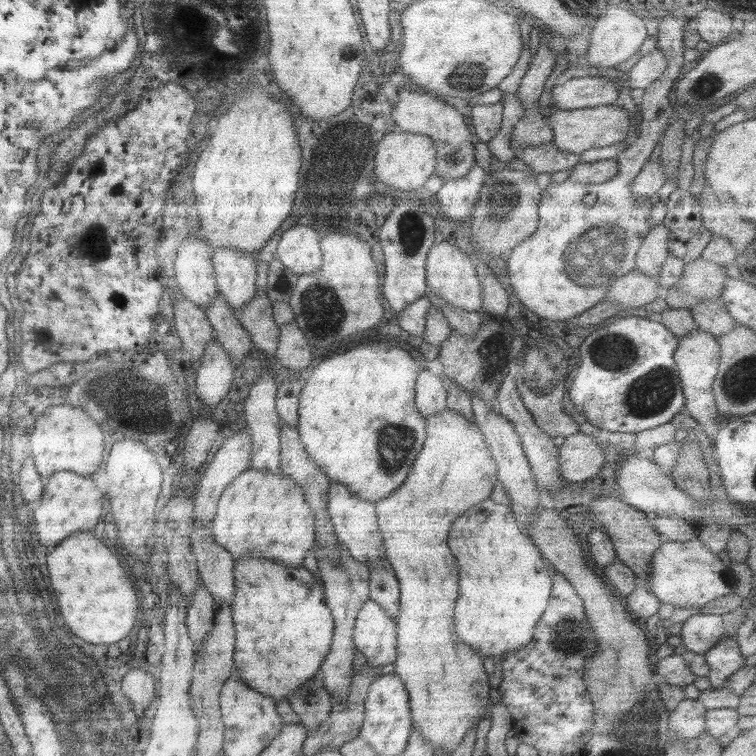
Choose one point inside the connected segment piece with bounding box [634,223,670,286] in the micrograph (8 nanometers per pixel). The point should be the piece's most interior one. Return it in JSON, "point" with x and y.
{"point":[653,250]}

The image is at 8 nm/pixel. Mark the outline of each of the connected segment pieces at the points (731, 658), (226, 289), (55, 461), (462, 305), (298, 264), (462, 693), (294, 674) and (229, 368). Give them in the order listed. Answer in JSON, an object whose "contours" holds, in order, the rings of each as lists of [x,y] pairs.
{"contours":[[[[725,636],[715,646],[711,646],[702,654],[707,663],[709,672],[707,680],[711,689],[721,689],[721,684],[743,666],[744,658],[741,656],[733,636]]],[[[217,248],[211,257],[217,293],[221,294],[233,312],[239,311],[251,297],[255,287],[254,257],[236,250]]],[[[49,406],[43,414],[35,418],[33,432],[29,436],[31,458],[39,476],[51,476],[53,472],[74,472],[87,476],[91,474],[103,458],[103,436],[99,426],[79,408],[71,406]]],[[[447,240],[433,244],[425,257],[424,280],[427,289],[439,296],[444,304],[466,311],[480,312],[482,293],[474,266],[468,258],[468,250],[461,250]]],[[[293,226],[282,232],[274,256],[289,272],[297,276],[309,274],[322,263],[320,238],[309,226]]],[[[443,409],[424,418],[425,442],[413,460],[403,484],[389,496],[375,501],[376,524],[389,563],[398,582],[399,608],[395,617],[394,673],[407,691],[410,719],[425,741],[437,751],[453,751],[471,728],[485,718],[489,707],[490,688],[477,651],[461,642],[454,631],[451,614],[457,598],[455,559],[445,544],[451,522],[479,501],[489,498],[496,482],[496,468],[482,434],[473,423],[453,409]]],[[[263,557],[235,559],[231,616],[235,628],[232,656],[237,676],[271,699],[286,699],[299,684],[316,677],[329,650],[332,616],[324,602],[320,579],[304,567],[287,567]]],[[[211,339],[201,354],[197,368],[194,371],[194,393],[201,400],[204,408],[216,407],[228,395],[233,368],[231,358],[221,349],[221,345]]]]}

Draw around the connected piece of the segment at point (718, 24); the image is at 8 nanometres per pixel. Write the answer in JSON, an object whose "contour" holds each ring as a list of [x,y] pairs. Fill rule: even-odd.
{"contour":[[[707,8],[707,10],[695,12],[693,19],[695,33],[699,36],[699,40],[705,40],[710,46],[715,47],[734,34],[731,30],[732,18],[717,10]]]}

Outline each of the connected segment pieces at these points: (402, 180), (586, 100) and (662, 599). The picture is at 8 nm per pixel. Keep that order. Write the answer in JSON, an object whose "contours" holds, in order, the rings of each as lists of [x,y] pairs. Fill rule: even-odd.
{"contours":[[[[389,132],[385,134],[379,144],[373,158],[373,172],[379,182],[393,186],[395,190],[416,190],[423,187],[423,183],[435,168],[435,145],[429,137],[411,133]]],[[[599,76],[571,78],[553,86],[550,105],[559,111],[611,105],[619,85],[617,81]]],[[[695,536],[685,542],[662,542],[649,561],[649,576],[644,584],[657,597],[658,604],[697,610],[710,600],[735,590],[735,575],[730,567],[725,567],[717,555],[707,550]]]]}

